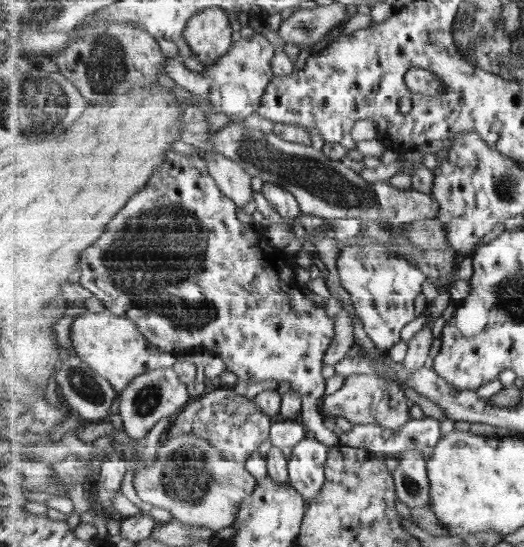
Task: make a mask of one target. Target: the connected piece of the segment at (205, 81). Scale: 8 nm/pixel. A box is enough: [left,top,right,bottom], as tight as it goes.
[165,34,275,121]

